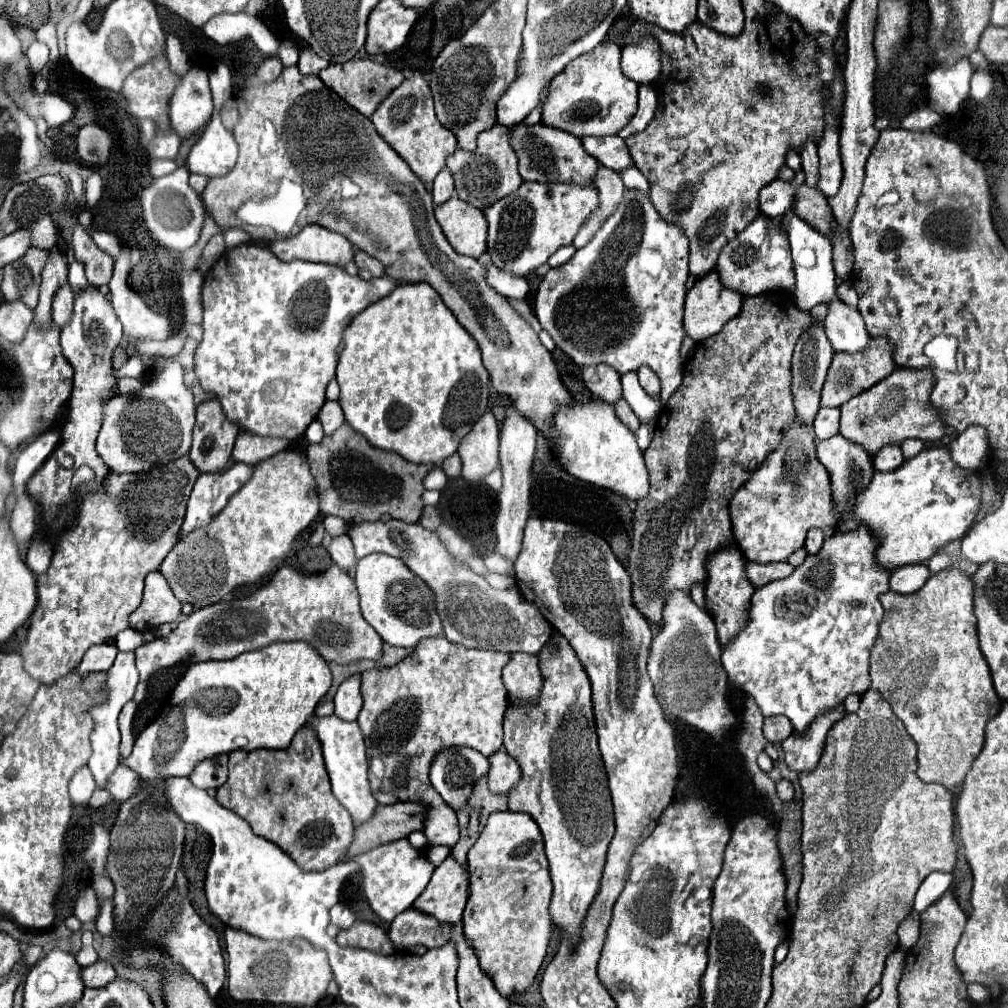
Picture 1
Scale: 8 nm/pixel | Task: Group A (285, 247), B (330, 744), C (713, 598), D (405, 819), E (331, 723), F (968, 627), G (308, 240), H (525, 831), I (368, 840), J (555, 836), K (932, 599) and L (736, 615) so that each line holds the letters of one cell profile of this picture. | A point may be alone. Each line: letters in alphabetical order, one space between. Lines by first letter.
A G
B E
C L
D I
F K
H
J

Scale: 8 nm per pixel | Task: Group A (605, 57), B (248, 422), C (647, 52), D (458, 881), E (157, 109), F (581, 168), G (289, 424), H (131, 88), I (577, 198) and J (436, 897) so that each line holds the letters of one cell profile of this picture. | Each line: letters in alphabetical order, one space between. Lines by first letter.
A
B G
C
D J
E H
F
I

